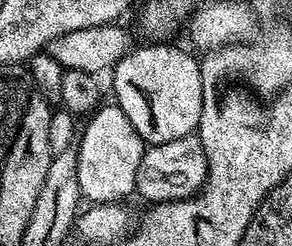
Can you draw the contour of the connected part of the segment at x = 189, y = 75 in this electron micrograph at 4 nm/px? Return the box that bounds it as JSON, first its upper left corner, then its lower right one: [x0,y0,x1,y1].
[110,41,202,145]

